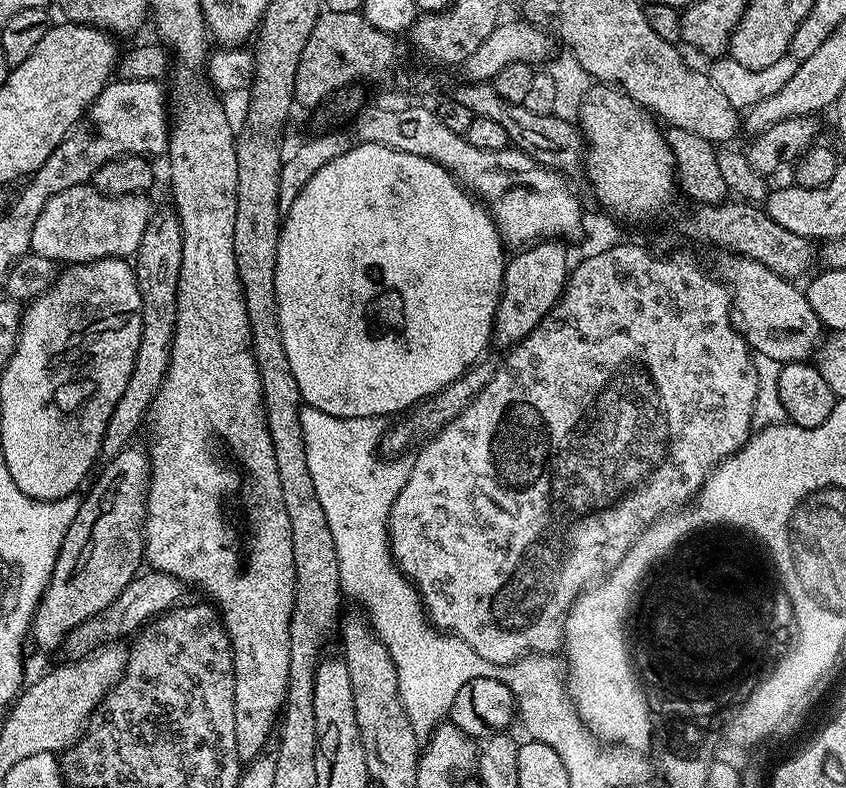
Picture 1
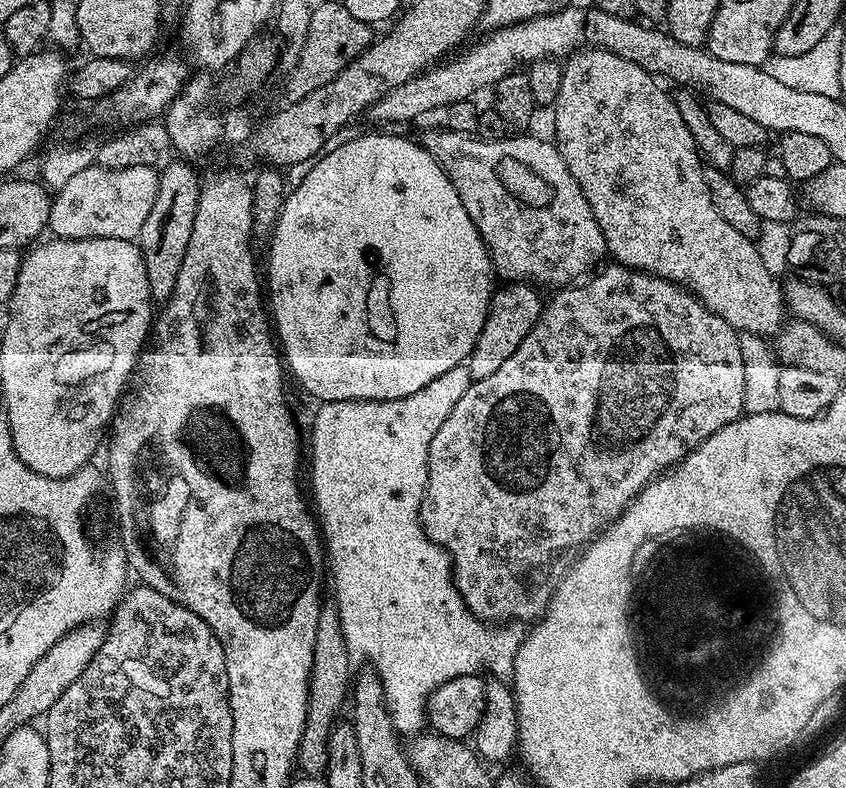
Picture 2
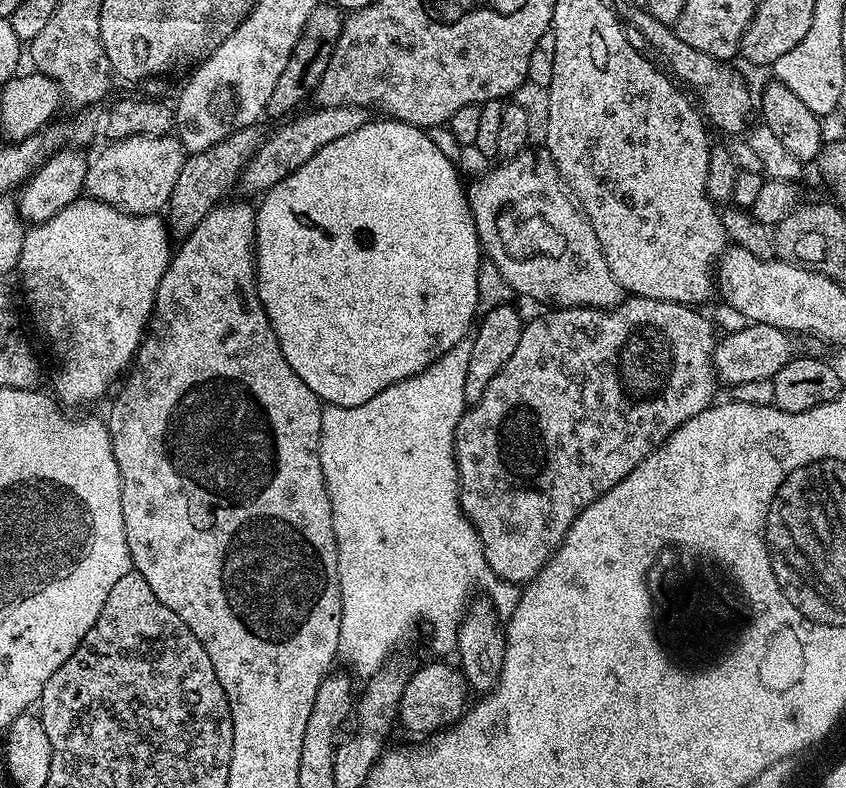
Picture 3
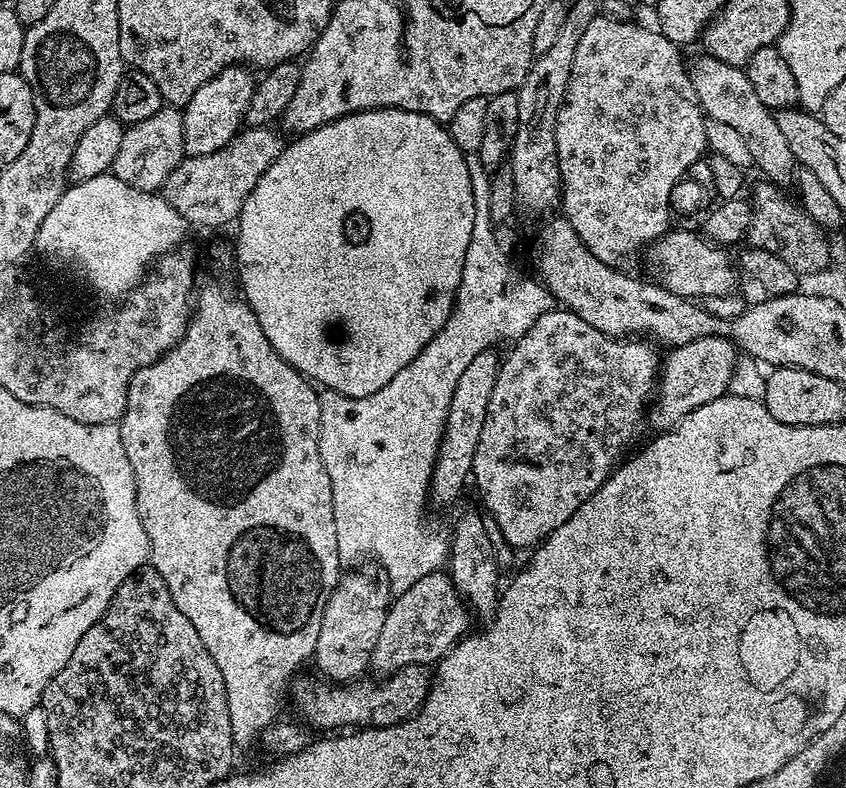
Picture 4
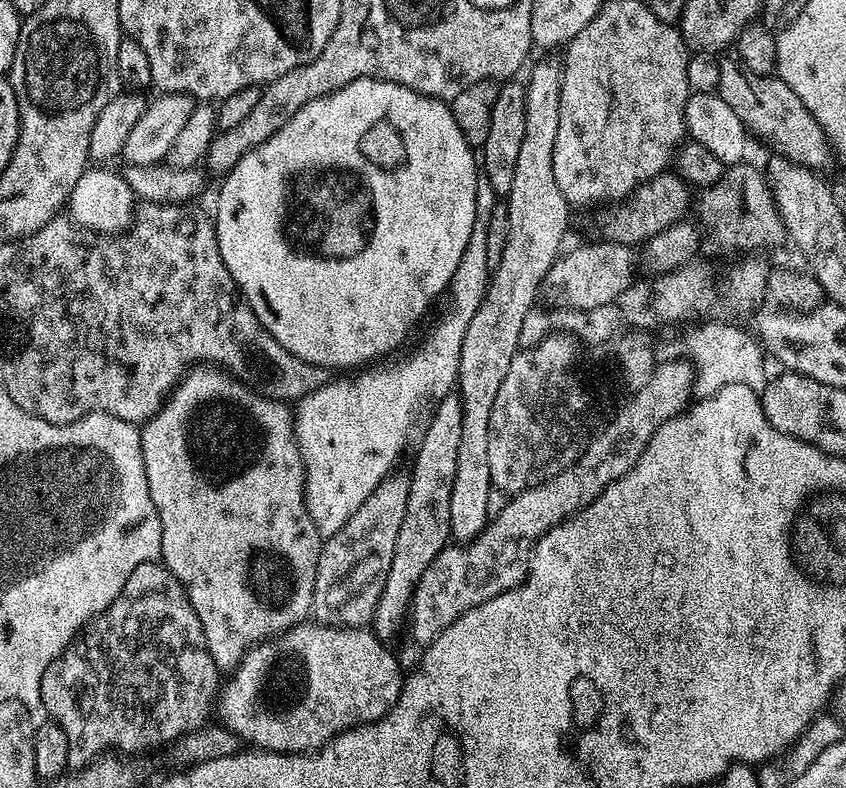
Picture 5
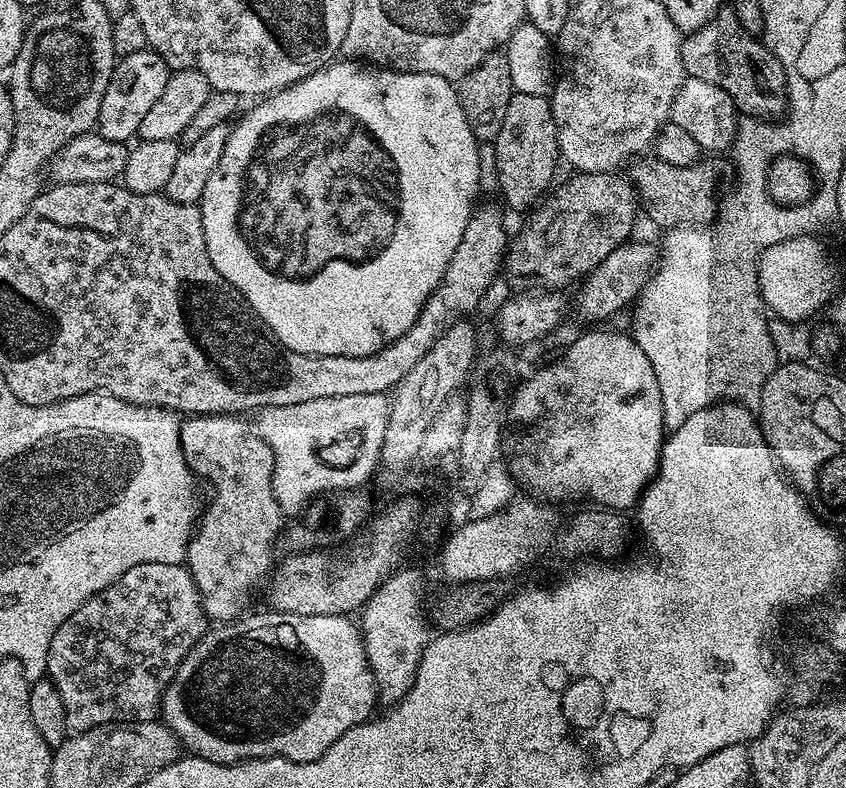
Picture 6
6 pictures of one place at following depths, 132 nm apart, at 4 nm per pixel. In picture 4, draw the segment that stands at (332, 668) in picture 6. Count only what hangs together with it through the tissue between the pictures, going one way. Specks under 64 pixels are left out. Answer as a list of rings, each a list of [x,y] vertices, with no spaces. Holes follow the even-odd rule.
[[[415,664],[391,673],[381,679],[384,680],[381,684],[371,684],[368,678],[361,678],[347,686],[333,686],[328,682],[315,684],[308,680],[296,688],[296,708],[300,711],[299,719],[316,730],[344,730],[349,726],[394,726],[401,720],[411,718],[421,708],[432,688],[432,678],[433,673],[425,665]]]

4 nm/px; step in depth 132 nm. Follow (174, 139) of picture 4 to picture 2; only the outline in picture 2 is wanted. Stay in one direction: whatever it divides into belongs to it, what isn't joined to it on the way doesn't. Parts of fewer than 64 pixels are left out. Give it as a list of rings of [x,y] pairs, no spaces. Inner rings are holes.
[[[95,166],[82,170],[55,193],[48,219],[53,237],[61,240],[82,238],[122,238],[135,241],[142,222],[158,198],[160,172],[150,166],[130,166],[126,170],[110,170]]]

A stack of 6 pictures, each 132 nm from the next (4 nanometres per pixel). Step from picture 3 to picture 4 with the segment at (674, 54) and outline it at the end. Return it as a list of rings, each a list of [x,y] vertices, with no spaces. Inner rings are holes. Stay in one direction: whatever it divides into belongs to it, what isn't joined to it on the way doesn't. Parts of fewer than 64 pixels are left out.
[[[700,54],[696,61],[691,61],[688,76],[694,86],[694,94],[698,94],[700,108],[708,120],[723,122],[725,126],[734,126],[742,138],[746,150],[750,150],[750,158],[765,181],[777,186],[791,185],[798,167],[792,157],[790,146],[778,130],[773,109],[762,106],[758,94],[754,94],[754,86],[750,86],[750,78],[744,68],[735,68],[726,62],[718,62],[714,57]]]

